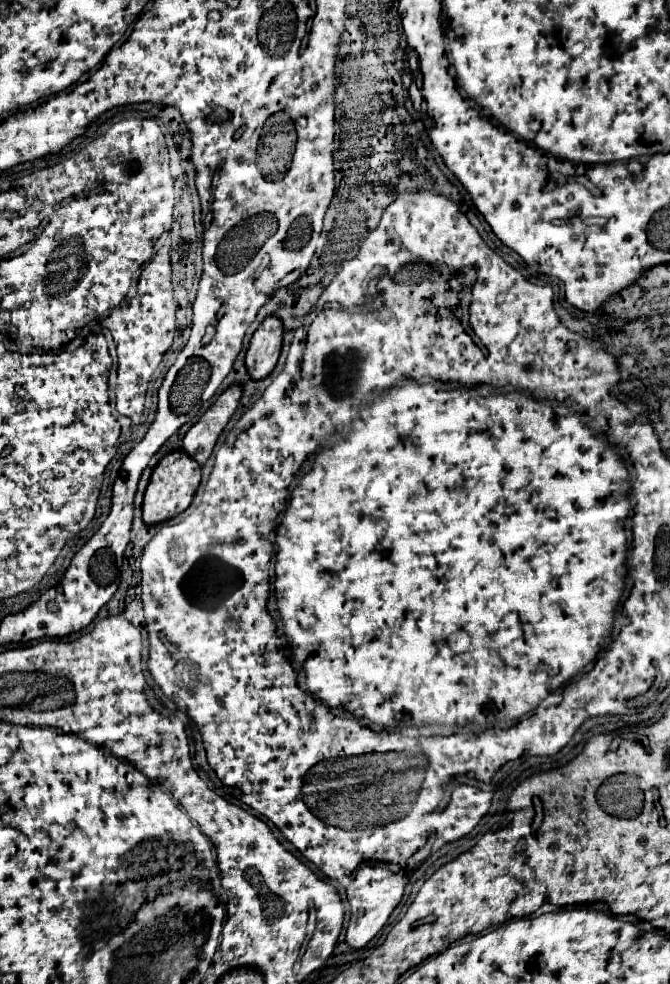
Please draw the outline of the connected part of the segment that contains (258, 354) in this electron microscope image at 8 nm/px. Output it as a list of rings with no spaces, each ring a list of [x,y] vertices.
[[[268,316],[254,332],[246,352],[246,368],[254,380],[262,380],[274,370],[282,348],[282,332],[284,326],[278,316]]]

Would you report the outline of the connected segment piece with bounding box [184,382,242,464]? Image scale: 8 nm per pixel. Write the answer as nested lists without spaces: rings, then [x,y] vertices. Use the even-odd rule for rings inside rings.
[[[234,382],[218,396],[218,400],[206,410],[206,414],[186,432],[184,452],[190,454],[198,464],[204,464],[210,458],[220,432],[236,412],[240,398],[242,398],[242,384]]]

